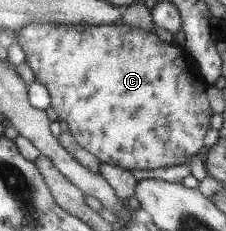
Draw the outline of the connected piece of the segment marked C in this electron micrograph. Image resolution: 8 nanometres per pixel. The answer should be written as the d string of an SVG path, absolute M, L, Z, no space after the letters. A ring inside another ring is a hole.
M120 21L111 25L92 28L77 25L56 25L53 23L28 23L19 30L16 36L17 44L25 53L24 61L29 65L34 79L48 90L50 96L50 107L54 110L59 121L64 121L68 126L68 132L72 134L74 141L98 158L102 163L122 167L122 169L158 169L158 167L172 167L188 163L186 159L192 157L200 147L202 147L202 137L208 129L210 121L210 107L206 101L206 83L199 72L195 58L190 57L188 52L177 44L165 43L160 40L154 32L146 32L140 29L128 28Z

